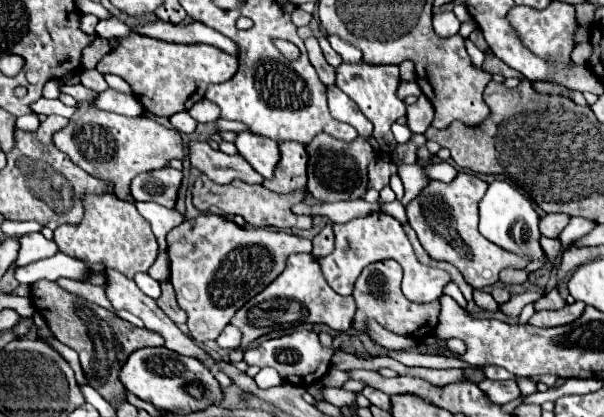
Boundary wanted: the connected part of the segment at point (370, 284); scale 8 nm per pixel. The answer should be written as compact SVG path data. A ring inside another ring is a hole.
M394 260L374 262L360 272L360 276L354 284L354 292L352 292L352 296L356 300L356 328L362 328L364 320L372 318L386 330L400 334L400 336L414 338L414 340L424 340L434 334L434 330L438 326L440 302L438 300L426 302L426 304L410 302L402 294L400 282L402 282L402 266L398 266L398 262L394 262Z

